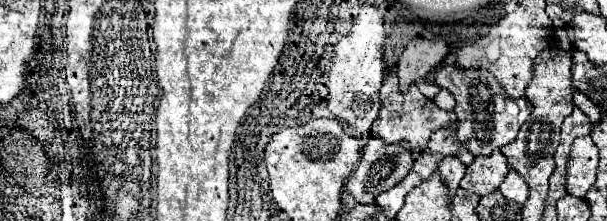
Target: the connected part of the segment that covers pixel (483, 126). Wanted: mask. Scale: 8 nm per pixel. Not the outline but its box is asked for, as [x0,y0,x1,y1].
[435,66,533,156]

